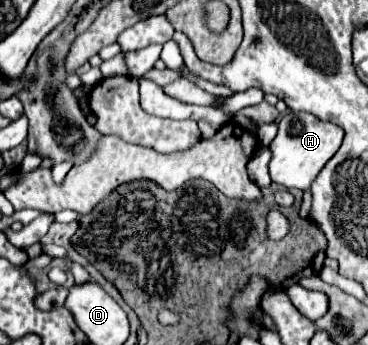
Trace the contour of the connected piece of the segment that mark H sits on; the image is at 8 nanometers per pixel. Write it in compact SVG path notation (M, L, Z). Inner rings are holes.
M286 113L278 123L278 135L270 143L272 161L270 161L270 177L274 183L280 183L288 189L310 189L312 181L324 169L324 165L334 157L340 149L344 131L334 123L320 121L312 113Z

